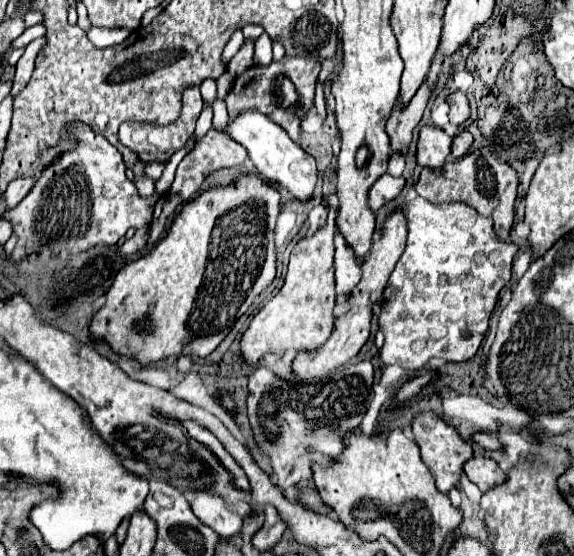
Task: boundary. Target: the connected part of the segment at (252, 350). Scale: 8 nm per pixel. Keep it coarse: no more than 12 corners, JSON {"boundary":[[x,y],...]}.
{"boundary":[[335,217],[301,239],[241,339],[249,363],[333,331]]}

